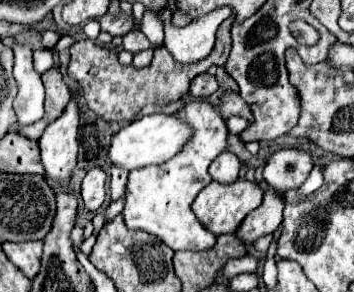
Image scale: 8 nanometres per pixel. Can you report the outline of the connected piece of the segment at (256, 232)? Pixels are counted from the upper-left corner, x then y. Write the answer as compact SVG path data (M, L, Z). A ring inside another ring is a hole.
M267 190L261 206L253 210L237 230L237 238L241 240L241 244L249 246L255 244L255 240L259 240L261 236L273 234L283 222L283 206L285 204L281 200L281 194L275 190Z

